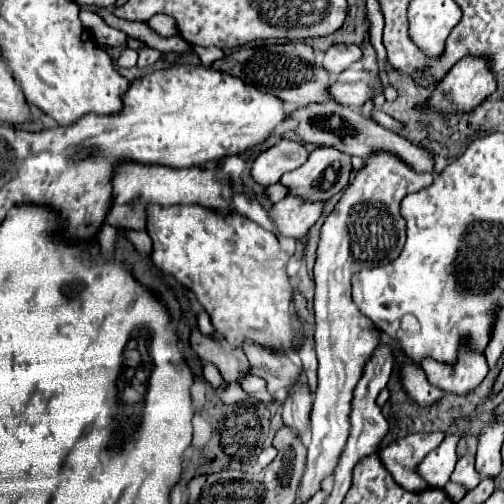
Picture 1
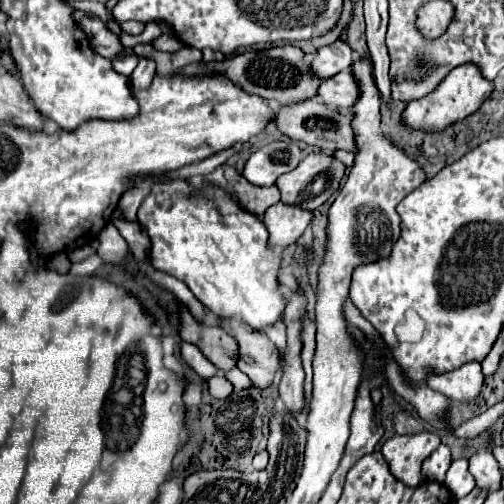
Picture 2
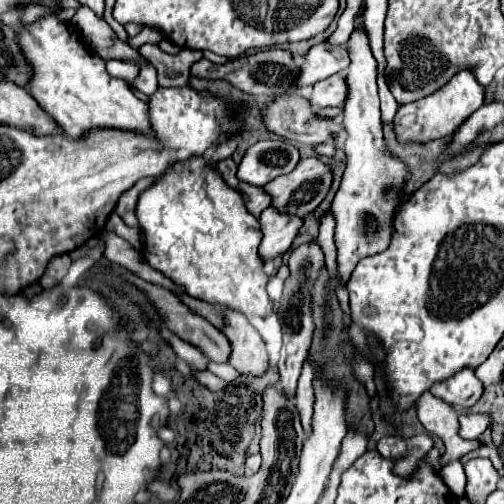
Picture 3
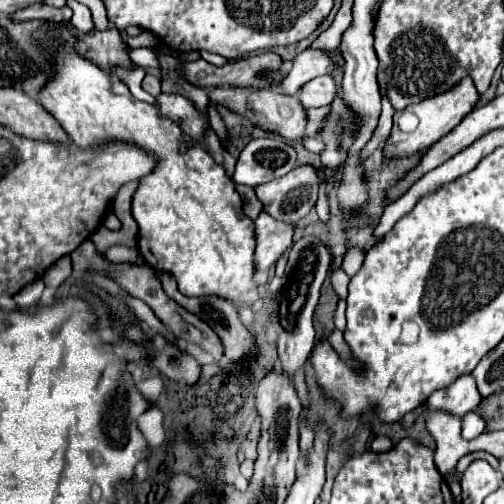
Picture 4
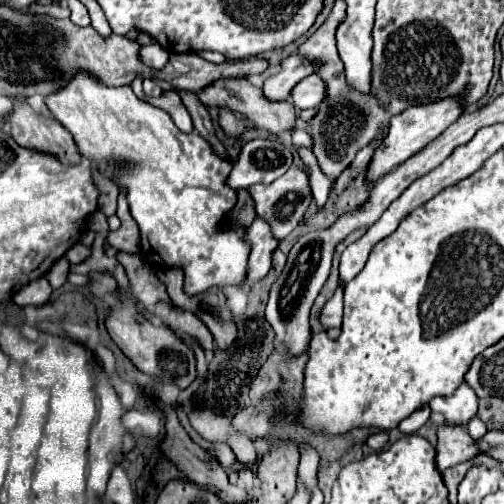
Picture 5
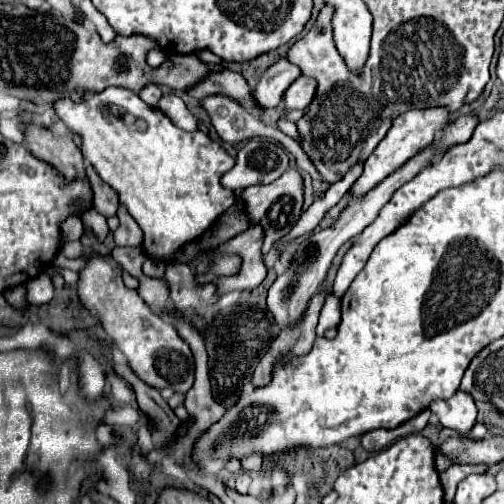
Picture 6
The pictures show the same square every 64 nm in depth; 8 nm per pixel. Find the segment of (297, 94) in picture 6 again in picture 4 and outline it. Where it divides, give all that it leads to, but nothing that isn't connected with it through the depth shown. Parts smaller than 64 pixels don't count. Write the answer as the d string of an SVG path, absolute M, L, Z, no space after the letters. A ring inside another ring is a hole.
M318 76L306 82L298 92L298 100L304 108L328 106L332 102L332 96L336 96L336 82L332 76Z

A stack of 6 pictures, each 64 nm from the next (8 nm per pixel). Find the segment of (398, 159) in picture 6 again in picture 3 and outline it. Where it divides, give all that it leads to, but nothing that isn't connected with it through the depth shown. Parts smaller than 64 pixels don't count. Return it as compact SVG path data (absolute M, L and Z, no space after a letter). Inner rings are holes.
M468 70L458 72L458 76L454 76L444 88L440 88L440 92L436 92L424 100L400 106L396 112L396 118L394 118L394 134L396 134L398 142L426 144L430 140L438 140L442 136L456 132L460 128L460 124L482 106L482 102L484 102L484 88L480 88L480 84L476 84L476 78Z

